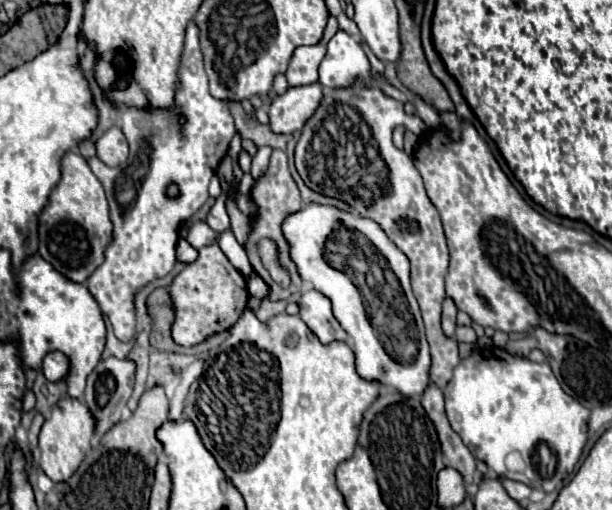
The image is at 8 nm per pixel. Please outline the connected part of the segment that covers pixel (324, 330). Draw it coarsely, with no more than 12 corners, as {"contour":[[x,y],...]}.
{"contour":[[318,290],[298,298],[300,318],[322,344],[350,344],[332,314],[332,302]]}

